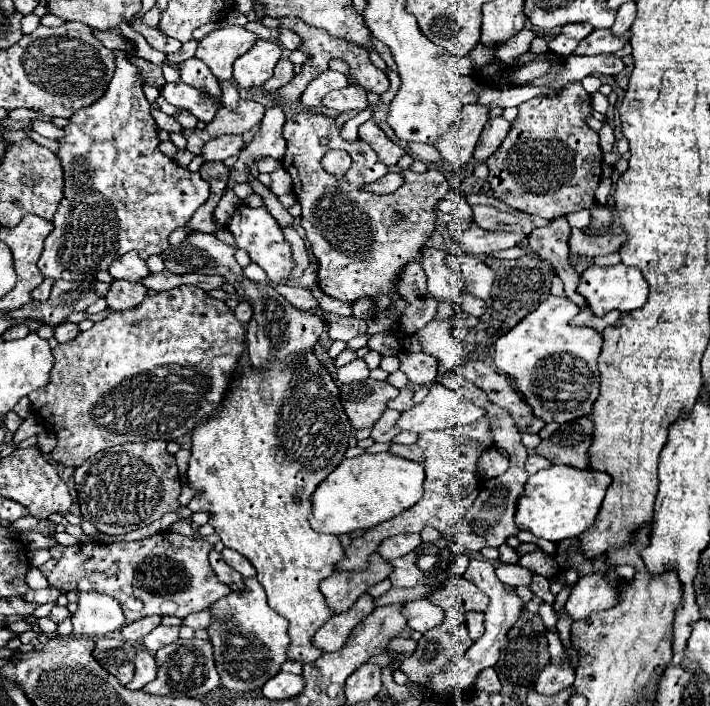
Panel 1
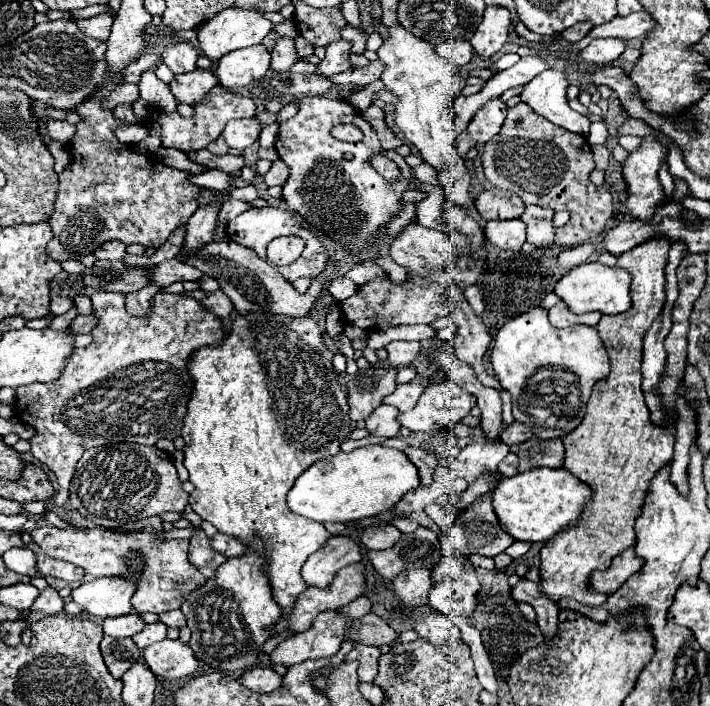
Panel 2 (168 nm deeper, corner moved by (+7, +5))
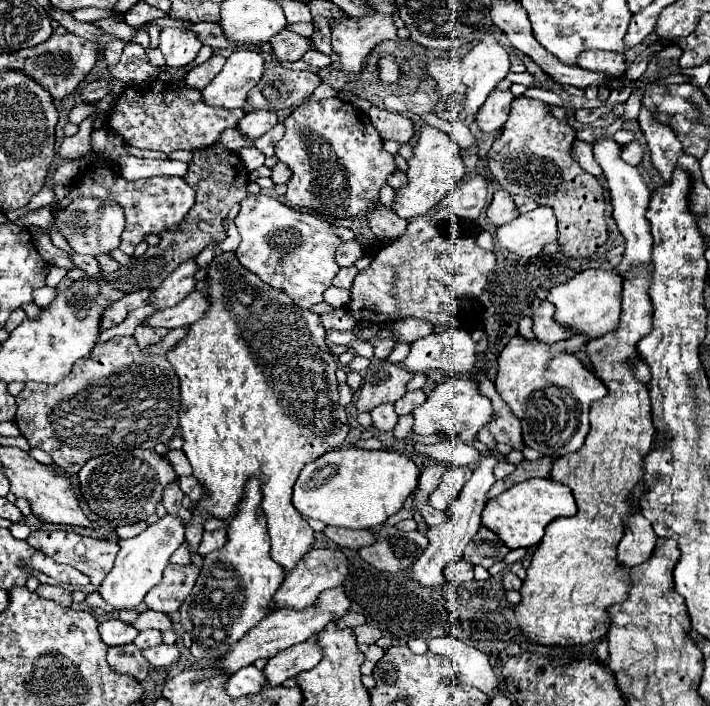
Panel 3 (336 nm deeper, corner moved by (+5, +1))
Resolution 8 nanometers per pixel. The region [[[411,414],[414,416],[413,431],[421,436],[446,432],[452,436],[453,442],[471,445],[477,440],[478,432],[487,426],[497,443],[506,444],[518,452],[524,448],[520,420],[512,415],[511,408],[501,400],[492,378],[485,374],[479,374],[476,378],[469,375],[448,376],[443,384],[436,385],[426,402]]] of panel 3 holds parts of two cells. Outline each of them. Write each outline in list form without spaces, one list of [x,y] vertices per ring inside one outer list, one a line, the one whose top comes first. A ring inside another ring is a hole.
[[[479,374],[476,378],[480,384],[479,389],[481,393],[489,398],[497,414],[495,420],[487,426],[494,440],[497,443],[506,444],[508,447],[522,452],[524,442],[520,420],[512,415],[511,408],[501,400],[492,378],[489,378],[485,374]]]
[[[469,375],[448,376],[443,384],[436,385],[424,404],[411,412],[414,416],[414,433],[434,436],[446,432],[448,436],[452,436],[453,442],[471,445],[477,440],[478,432],[489,426],[497,415],[492,402],[481,393],[479,387],[478,379]]]

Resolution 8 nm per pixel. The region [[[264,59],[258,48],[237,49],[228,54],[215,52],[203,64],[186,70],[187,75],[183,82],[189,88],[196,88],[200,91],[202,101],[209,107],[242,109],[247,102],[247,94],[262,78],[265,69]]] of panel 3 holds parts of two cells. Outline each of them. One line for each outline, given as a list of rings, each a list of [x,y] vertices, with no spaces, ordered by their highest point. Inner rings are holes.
[[[258,48],[232,50],[222,71],[200,91],[202,101],[213,108],[242,109],[247,94],[262,78],[265,58]]]
[[[215,52],[203,64],[198,64],[198,66],[186,70],[187,75],[183,82],[189,88],[196,88],[198,91],[201,91],[222,71],[226,59],[226,54]]]

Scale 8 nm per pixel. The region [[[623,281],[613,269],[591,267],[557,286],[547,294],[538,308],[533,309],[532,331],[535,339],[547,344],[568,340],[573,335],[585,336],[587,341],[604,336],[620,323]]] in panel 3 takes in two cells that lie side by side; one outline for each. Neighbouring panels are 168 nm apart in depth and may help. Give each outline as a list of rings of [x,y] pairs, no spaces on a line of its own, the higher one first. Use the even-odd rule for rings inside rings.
[[[593,266],[554,286],[548,292],[547,299],[555,308],[553,320],[556,325],[590,341],[606,335],[620,323],[622,289],[623,281],[612,268]]]
[[[547,299],[543,300],[540,306],[531,312],[531,318],[534,321],[532,331],[537,341],[552,345],[553,343],[568,340],[573,336],[572,332],[567,328],[556,325],[553,320],[554,311],[555,308]]]

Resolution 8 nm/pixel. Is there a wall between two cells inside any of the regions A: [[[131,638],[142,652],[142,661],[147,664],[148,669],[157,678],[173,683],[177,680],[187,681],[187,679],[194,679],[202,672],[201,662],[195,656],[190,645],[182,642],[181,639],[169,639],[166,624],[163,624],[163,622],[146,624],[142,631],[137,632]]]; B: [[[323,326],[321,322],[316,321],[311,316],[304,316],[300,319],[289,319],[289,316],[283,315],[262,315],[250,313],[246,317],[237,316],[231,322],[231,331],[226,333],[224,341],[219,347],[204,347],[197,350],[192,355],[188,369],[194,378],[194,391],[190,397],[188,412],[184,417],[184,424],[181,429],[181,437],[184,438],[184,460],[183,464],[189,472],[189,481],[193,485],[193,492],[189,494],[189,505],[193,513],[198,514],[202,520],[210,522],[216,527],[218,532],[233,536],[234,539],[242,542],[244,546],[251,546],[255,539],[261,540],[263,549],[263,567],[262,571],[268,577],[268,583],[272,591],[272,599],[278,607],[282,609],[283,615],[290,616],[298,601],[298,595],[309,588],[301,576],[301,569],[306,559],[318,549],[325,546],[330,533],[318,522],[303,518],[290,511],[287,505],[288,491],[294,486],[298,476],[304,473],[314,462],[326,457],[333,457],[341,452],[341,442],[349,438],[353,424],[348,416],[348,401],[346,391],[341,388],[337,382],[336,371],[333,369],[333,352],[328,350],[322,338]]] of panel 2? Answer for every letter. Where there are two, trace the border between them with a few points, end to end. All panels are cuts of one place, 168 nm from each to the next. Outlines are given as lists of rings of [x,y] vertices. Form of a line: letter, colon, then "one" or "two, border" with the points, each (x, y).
A: two, border (167, 637), (148, 645), (142, 652)
B: one

